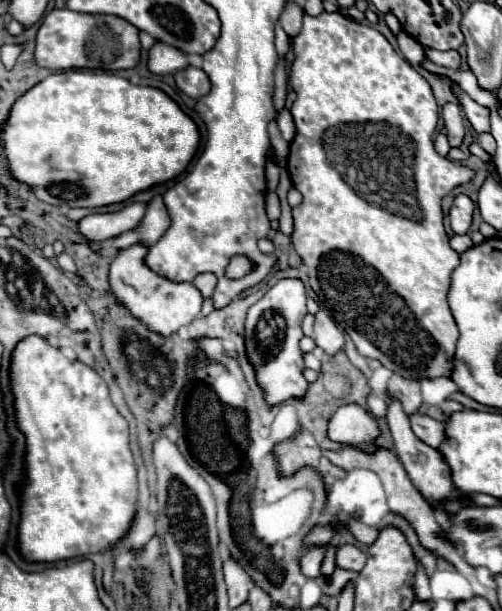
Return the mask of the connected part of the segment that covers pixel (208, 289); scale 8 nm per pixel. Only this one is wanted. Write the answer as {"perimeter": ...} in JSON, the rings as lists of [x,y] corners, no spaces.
{"perimeter":[[[201,273],[193,279],[195,287],[201,291],[203,297],[211,297],[213,295],[213,289],[217,285],[217,275],[215,273]]]}

